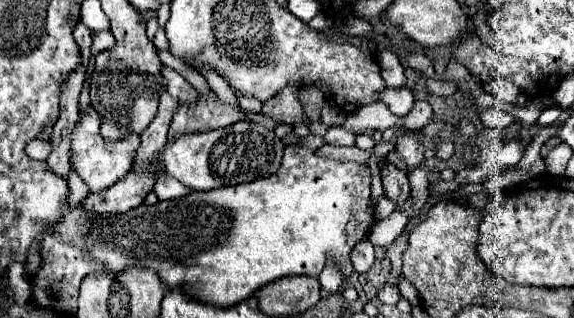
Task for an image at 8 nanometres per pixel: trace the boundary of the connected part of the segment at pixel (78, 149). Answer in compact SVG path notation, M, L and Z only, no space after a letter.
M89 107L87 111L79 113L79 121L75 123L69 139L71 139L71 149L69 149L69 159L77 175L87 183L91 191L101 191L105 187L111 187L119 179L123 179L131 167L133 167L133 155L139 147L139 135L125 135L123 139L111 141L101 137L101 121L99 115Z

